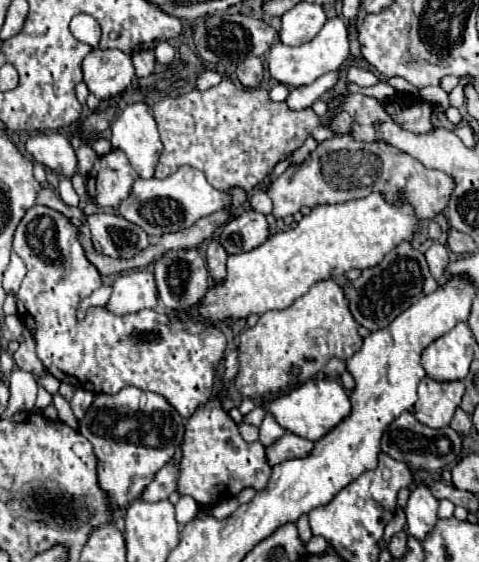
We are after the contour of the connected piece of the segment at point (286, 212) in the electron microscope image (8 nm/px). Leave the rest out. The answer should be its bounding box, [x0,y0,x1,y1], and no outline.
[266,112,452,220]

